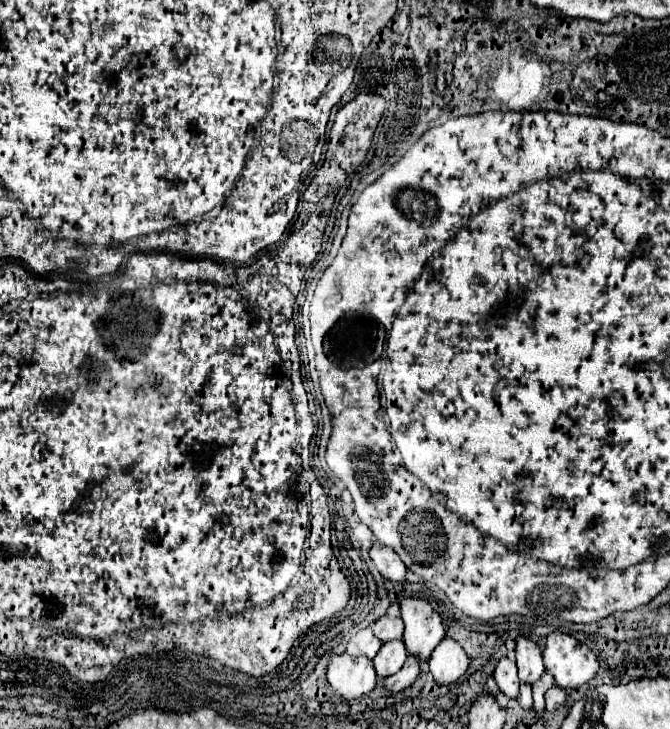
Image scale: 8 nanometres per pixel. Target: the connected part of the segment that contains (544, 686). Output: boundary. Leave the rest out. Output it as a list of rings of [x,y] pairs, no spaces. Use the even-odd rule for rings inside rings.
[[[544,673],[534,685],[532,685],[532,693],[534,693],[534,711],[542,713],[546,709],[544,705],[544,693],[554,685],[554,679],[550,673]]]

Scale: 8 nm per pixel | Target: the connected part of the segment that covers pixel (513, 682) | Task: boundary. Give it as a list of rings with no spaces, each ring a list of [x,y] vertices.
[[[508,657],[506,659],[500,659],[500,663],[498,663],[496,671],[494,671],[494,679],[496,679],[500,691],[506,697],[518,699],[518,695],[520,695],[518,693],[520,681],[518,681],[518,675],[516,675],[516,663],[512,659],[508,659]]]

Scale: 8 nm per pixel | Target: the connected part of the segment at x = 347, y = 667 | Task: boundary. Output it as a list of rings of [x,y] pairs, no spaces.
[[[334,655],[328,665],[328,683],[346,701],[362,699],[376,689],[374,665],[366,657]]]

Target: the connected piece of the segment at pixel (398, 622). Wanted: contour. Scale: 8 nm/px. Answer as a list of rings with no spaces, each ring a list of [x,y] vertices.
[[[380,617],[374,625],[374,635],[382,641],[382,643],[388,643],[392,639],[402,639],[402,633],[404,633],[404,621],[400,617]]]

